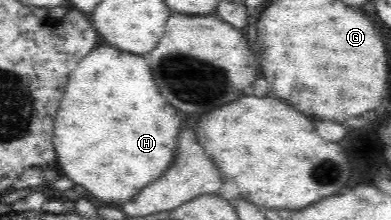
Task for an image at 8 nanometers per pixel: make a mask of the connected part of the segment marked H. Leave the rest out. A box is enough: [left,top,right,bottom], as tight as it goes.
[54,44,182,203]

